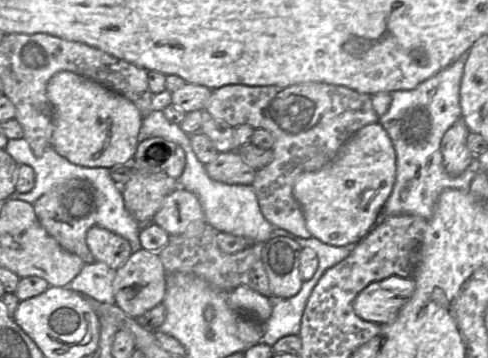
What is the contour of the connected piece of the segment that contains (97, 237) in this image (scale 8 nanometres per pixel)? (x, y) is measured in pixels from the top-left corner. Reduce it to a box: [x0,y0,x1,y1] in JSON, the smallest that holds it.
[86,224,133,270]

